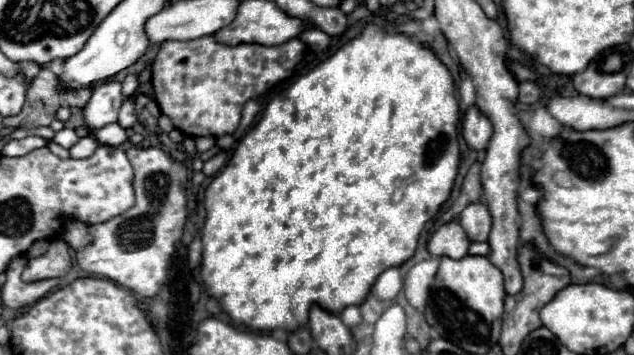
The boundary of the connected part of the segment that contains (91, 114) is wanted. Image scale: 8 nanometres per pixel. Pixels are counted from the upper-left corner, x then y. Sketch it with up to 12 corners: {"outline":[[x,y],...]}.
{"outline":[[121,82],[97,84],[83,118],[91,130],[117,122]]}

